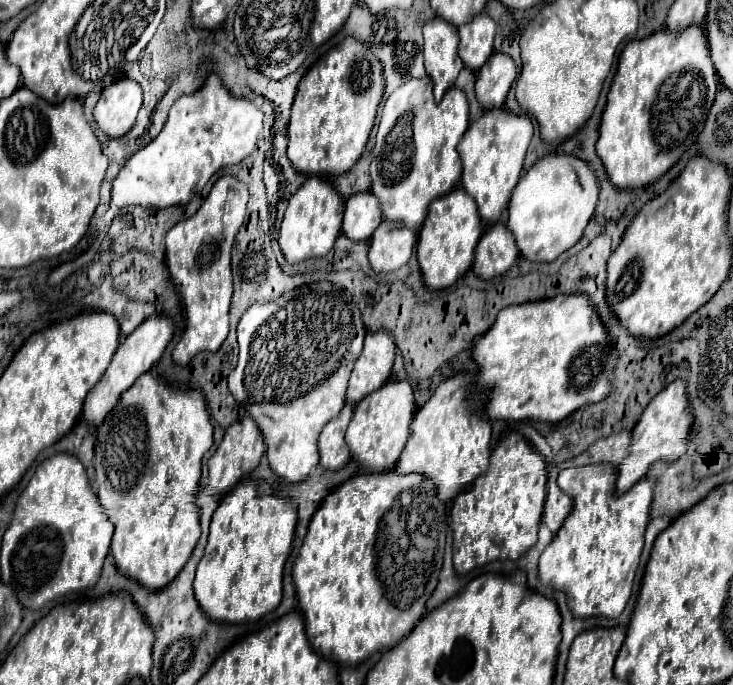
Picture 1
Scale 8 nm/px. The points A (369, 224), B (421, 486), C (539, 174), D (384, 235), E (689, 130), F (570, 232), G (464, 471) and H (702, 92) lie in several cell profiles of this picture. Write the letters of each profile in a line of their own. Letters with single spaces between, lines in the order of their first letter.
A
B
C F
D
E H
G

